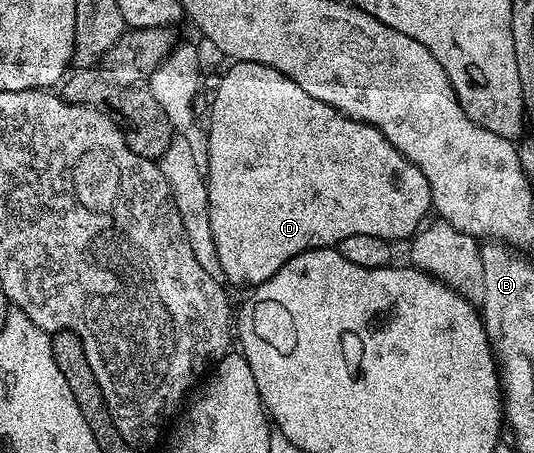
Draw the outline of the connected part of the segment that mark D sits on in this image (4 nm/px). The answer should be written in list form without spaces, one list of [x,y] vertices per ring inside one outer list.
[[[259,63],[229,64],[230,68],[222,75],[218,83],[218,92],[214,95],[214,108],[210,111],[210,127],[208,126],[208,169],[204,172],[208,189],[208,221],[212,221],[212,241],[216,241],[216,257],[220,259],[222,279],[231,288],[246,287],[253,289],[260,286],[268,277],[272,277],[292,257],[305,251],[321,247],[337,248],[344,237],[380,237],[387,241],[394,239],[409,240],[423,226],[426,214],[431,214],[430,186],[416,165],[412,165],[402,154],[387,141],[379,130],[366,123],[360,123],[341,115],[324,101],[316,101],[316,97],[308,97],[296,81],[288,81],[284,73],[276,73],[268,65]]]

